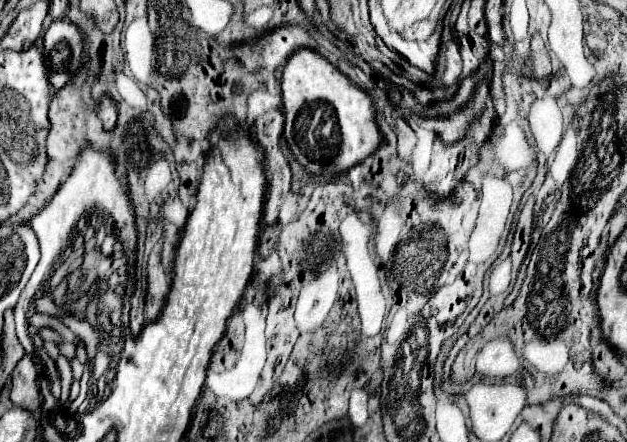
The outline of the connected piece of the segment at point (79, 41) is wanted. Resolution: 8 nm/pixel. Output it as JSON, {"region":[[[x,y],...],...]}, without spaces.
{"region":[[[69,19],[53,21],[43,35],[45,67],[49,71],[49,83],[59,89],[75,77],[81,69],[85,35]]]}

